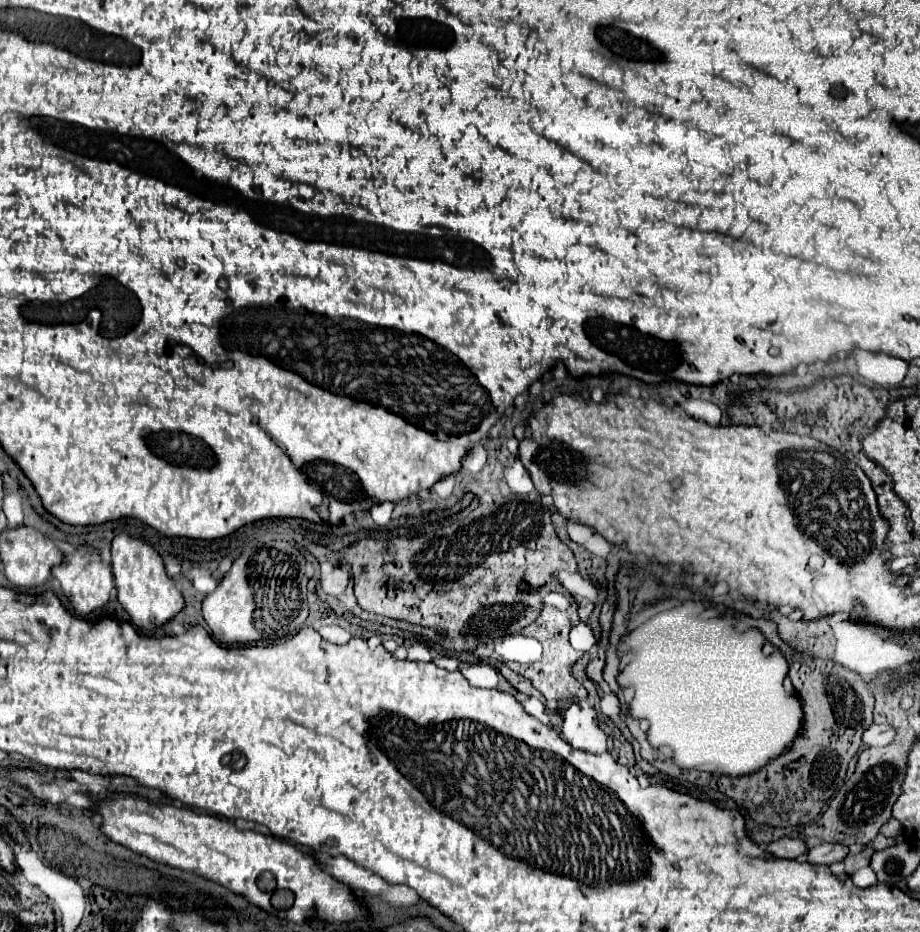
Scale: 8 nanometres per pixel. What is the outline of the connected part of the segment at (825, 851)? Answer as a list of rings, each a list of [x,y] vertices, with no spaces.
[[[818,844],[814,848],[808,848],[806,852],[806,860],[810,864],[834,864],[834,862],[842,862],[848,854],[846,846],[840,844]]]

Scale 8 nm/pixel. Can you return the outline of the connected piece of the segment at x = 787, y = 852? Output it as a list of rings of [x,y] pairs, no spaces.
[[[780,838],[772,844],[766,846],[766,850],[770,854],[774,854],[776,858],[804,858],[804,852],[806,852],[806,842],[800,840],[800,838]]]

